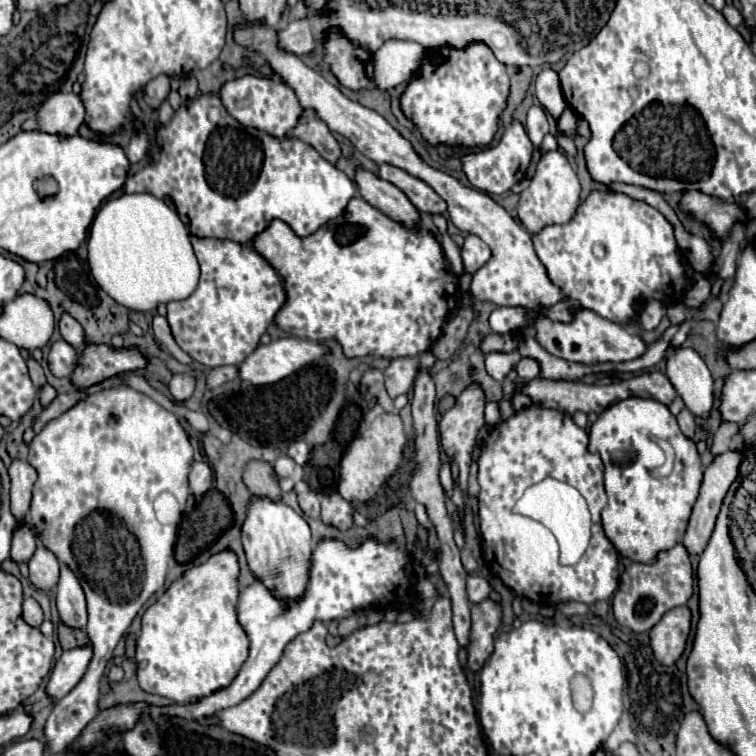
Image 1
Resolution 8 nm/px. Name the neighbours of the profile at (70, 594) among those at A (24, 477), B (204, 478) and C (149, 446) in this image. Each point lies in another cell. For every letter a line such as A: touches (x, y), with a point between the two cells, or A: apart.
A: apart
B: apart
C: touches (82, 590)

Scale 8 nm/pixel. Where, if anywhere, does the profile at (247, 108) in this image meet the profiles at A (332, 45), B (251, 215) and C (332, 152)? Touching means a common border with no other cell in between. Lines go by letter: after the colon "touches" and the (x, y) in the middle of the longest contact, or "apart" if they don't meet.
A: apart
B: touches (247, 126)
C: touches (296, 121)

